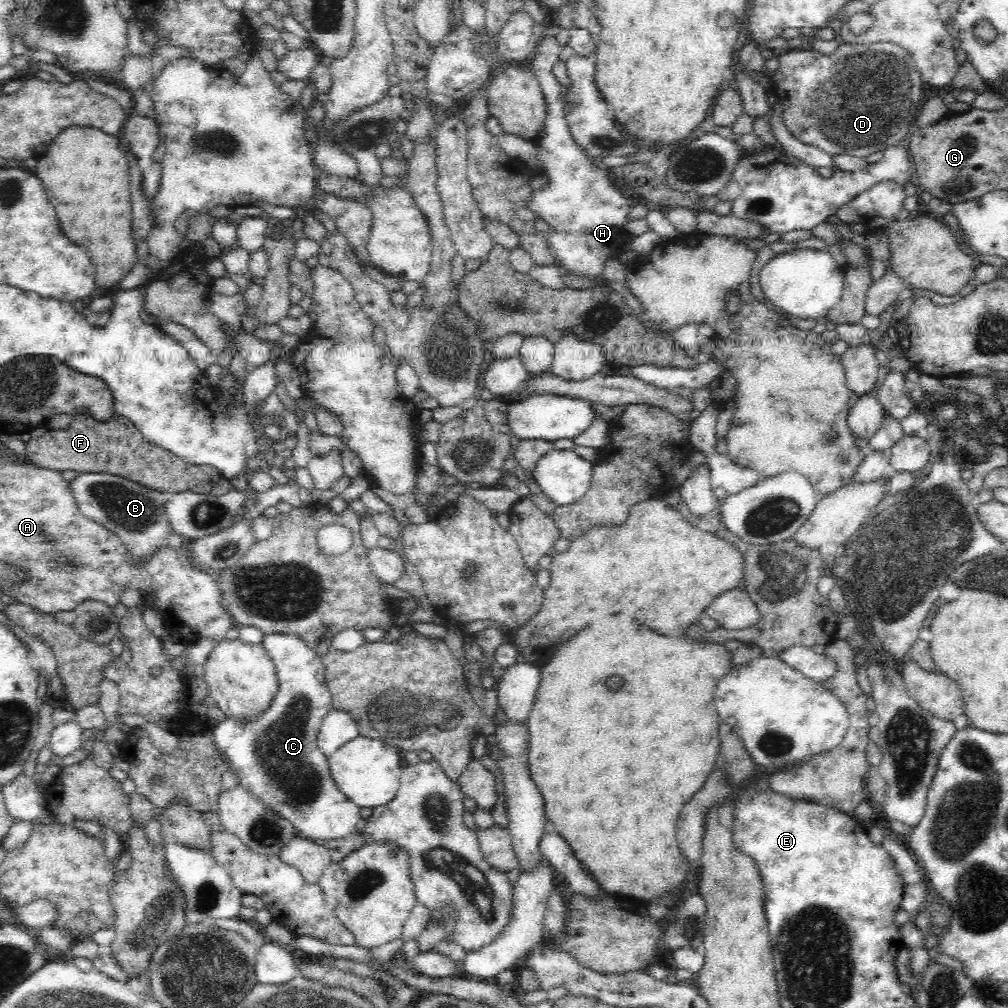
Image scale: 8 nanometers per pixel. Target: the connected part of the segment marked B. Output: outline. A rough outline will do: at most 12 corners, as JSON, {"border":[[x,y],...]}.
{"border":[[79,473],[78,508],[137,562],[166,546],[172,493]]}

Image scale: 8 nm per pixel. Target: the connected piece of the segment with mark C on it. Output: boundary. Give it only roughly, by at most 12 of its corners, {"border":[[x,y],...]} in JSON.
{"border":[[264,634],[278,686],[212,743],[238,786],[298,836],[361,819],[317,743],[332,710],[322,656]]}

